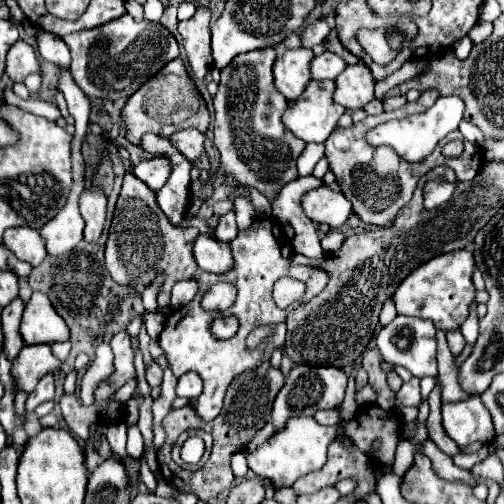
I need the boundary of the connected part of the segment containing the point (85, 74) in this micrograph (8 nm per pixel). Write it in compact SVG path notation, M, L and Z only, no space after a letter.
M130 14L96 28L72 32L66 36L66 46L72 52L70 74L74 82L86 96L106 100L130 98L146 82L146 76L152 78L166 62L180 56L178 42L166 26L150 20L136 22Z

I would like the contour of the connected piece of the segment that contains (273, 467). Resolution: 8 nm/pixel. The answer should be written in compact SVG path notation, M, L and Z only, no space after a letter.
M310 416L292 418L284 430L276 432L256 452L248 454L248 466L256 476L260 476L262 480L270 482L276 488L292 486L300 476L314 472L326 464L326 448L334 440L338 430L340 430L340 426L320 426Z

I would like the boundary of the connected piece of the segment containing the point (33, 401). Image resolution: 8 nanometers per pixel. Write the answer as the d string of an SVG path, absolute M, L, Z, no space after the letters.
M50 374L50 376L44 376L38 382L36 390L28 396L28 400L26 400L26 412L34 412L36 406L40 406L42 402L48 402L52 398L54 398L54 376Z

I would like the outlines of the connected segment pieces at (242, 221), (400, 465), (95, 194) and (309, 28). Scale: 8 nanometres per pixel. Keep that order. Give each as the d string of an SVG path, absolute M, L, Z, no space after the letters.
M236 196L234 198L234 204L236 204L236 220L238 220L238 228L246 228L250 226L256 210L254 206L250 204L250 200L246 196Z
M402 440L402 442L398 444L396 460L394 460L392 470L396 470L400 476L404 476L406 470L410 468L410 464L412 464L412 456L414 456L414 452L416 452L414 448L416 448L416 444L414 444L414 442L408 442L408 440Z
M90 186L80 196L80 214L86 222L84 240L96 242L102 234L104 220L106 220L106 194L102 186Z
M316 20L312 24L306 24L306 28L302 28L302 32L300 32L302 46L304 48L314 48L316 44L320 44L328 36L328 32L330 32L330 28L322 20Z

